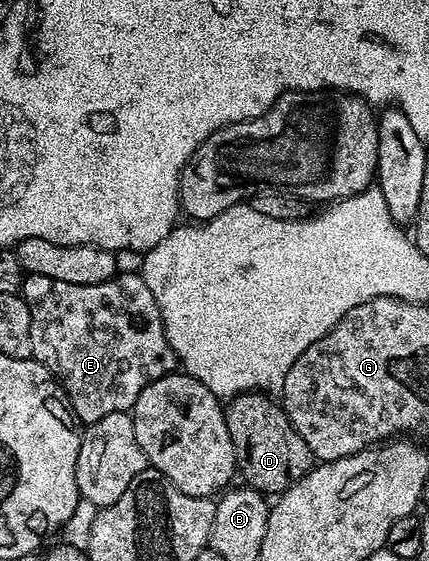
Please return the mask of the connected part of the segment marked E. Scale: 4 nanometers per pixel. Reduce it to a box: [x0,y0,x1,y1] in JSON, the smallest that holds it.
[21,272,177,423]

